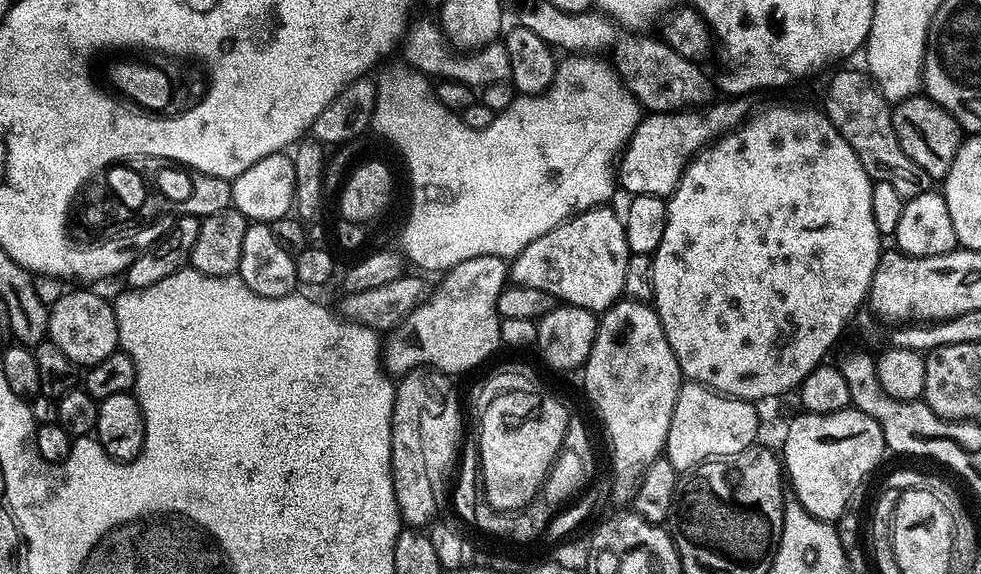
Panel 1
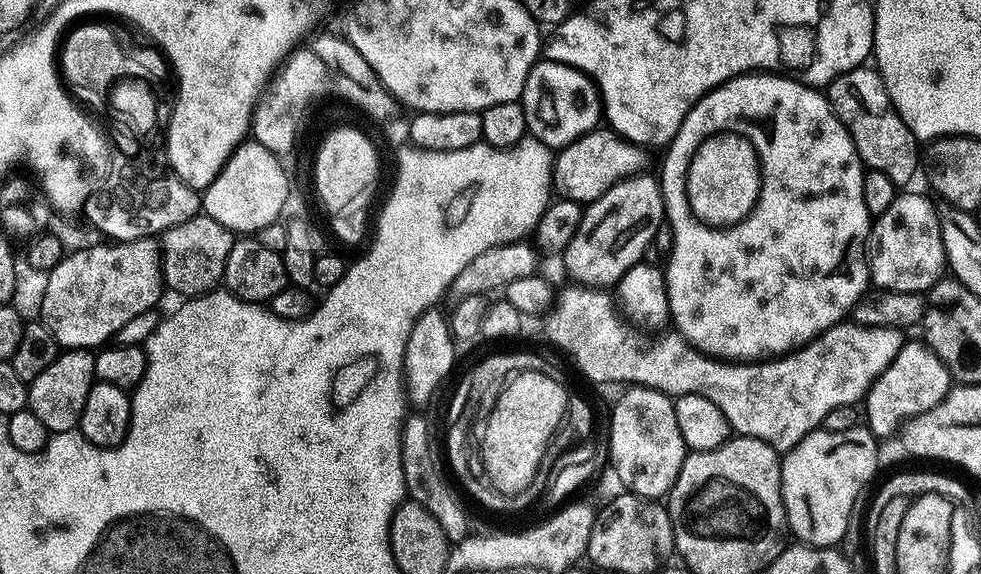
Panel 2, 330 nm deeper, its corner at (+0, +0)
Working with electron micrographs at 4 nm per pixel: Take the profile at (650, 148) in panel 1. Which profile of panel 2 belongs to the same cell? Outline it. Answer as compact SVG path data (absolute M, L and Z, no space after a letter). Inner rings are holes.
M593 130L580 136L565 148L555 153L554 163L550 168L550 180L561 192L563 199L587 206L597 200L606 190L610 190L620 180L626 180L641 171L645 153L635 145L621 139L610 130Z

